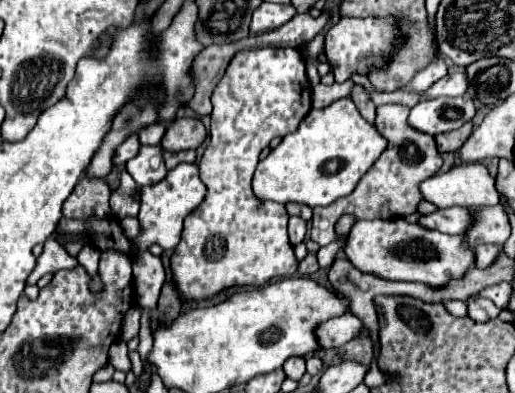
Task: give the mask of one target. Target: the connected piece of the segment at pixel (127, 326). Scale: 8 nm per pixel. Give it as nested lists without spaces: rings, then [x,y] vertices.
[[[133,307],[129,309],[123,317],[121,327],[121,339],[128,342],[138,335],[140,329],[140,318],[142,308]]]

